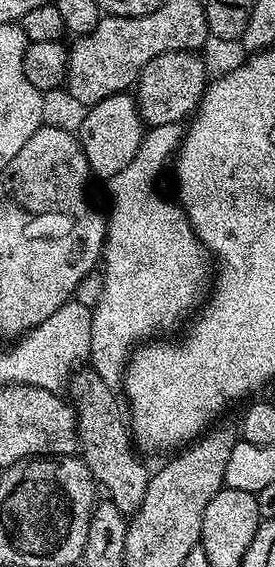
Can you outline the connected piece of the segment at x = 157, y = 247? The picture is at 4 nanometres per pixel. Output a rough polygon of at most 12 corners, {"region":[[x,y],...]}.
{"region":[[149,127],[107,181],[103,297],[87,363],[133,352],[206,302],[215,267],[157,188],[182,138]]}

